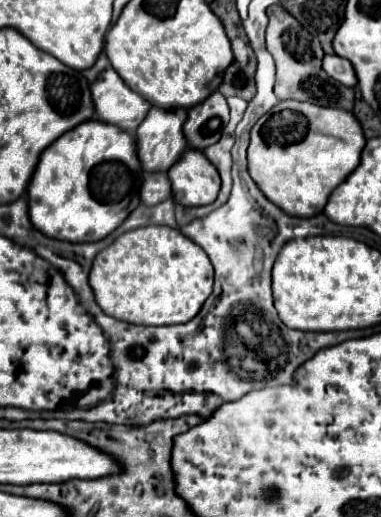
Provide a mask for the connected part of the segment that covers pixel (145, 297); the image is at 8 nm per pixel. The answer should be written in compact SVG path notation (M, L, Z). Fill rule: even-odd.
M144 226L124 232L94 258L90 286L108 316L130 324L166 326L184 324L200 312L212 292L212 276L206 252L178 228Z

